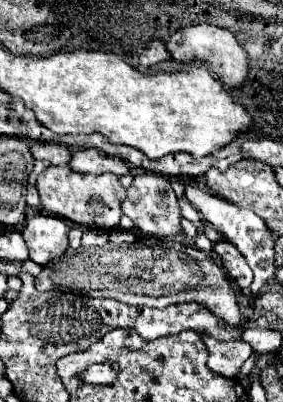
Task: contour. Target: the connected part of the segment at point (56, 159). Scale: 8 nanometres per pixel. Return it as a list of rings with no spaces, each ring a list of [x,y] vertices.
[[[34,143],[30,147],[34,159],[46,159],[52,165],[68,165],[70,163],[70,149],[56,143]]]

